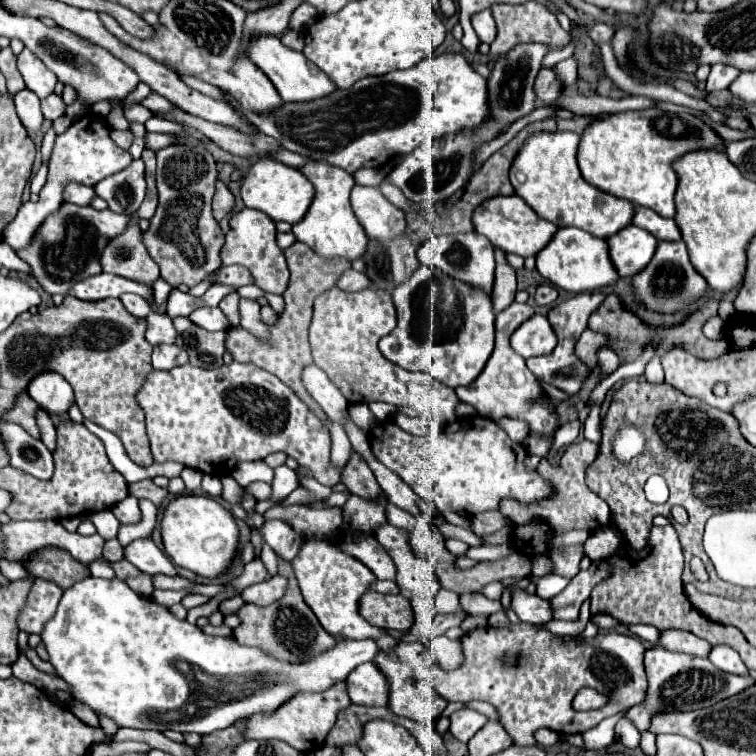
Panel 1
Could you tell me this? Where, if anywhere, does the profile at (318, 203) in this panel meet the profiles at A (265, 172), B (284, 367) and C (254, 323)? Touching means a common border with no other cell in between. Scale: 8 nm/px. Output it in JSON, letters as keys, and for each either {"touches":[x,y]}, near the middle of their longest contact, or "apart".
{"A":{"touches":[312,198]},"B":{"touches":[320,255]},"C":"apart"}

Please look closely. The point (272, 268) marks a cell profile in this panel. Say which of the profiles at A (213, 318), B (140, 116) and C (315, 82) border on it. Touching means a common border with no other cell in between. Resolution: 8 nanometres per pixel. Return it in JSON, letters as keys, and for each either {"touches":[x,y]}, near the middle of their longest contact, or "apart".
{"A":"apart","B":"apart","C":"apart"}

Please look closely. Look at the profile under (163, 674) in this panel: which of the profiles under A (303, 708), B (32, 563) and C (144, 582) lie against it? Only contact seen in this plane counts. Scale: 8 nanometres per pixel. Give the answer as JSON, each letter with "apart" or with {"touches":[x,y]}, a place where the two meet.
{"A":{"touches":[294,694]},"B":{"touches":[76,581]},"C":{"touches":[135,591]}}

